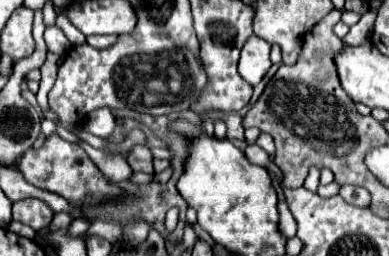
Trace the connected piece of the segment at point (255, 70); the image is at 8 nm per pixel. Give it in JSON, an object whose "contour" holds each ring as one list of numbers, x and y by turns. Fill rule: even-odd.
{"contour":[[250,36,242,48,242,56,238,62,240,76,244,76,248,84,256,86,264,78,264,74,270,70,270,66,272,66,270,44,256,36]]}

